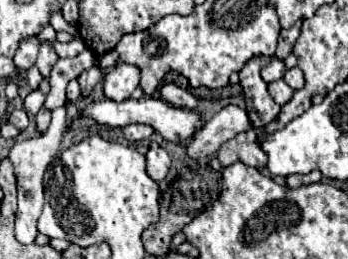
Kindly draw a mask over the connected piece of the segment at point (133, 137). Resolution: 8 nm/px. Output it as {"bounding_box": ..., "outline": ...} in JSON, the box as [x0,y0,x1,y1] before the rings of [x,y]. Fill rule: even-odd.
{"bounding_box":[123,125,153,141],"outline":[[[127,125],[123,127],[123,135],[127,141],[143,141],[143,139],[149,139],[153,133],[153,127],[151,125]]]}

